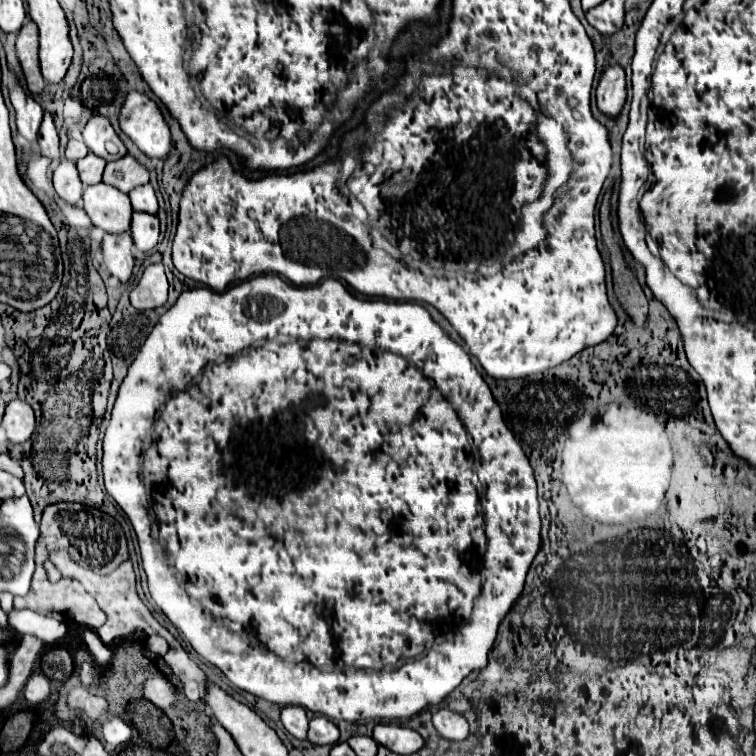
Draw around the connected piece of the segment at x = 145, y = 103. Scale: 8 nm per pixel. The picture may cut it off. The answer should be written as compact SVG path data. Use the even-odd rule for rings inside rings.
M130 90L120 108L118 122L122 132L148 158L164 158L170 152L170 128L156 102L152 102L146 94Z

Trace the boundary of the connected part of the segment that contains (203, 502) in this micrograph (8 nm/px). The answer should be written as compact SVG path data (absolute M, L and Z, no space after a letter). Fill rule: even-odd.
M260 274L260 276L254 276L250 280L244 280L232 288L228 288L222 294L208 290L208 288L186 290L178 296L176 304L170 306L158 318L156 326L152 328L152 332L140 346L134 362L128 368L126 378L120 384L120 392L118 392L116 404L112 408L110 424L106 428L104 442L102 442L102 448L104 448L102 472L104 472L106 492L118 502L118 506L124 510L124 514L128 516L128 520L134 526L138 546L140 546L142 566L148 576L148 590L150 590L154 602L162 608L162 612L170 618L170 622L186 636L186 640L192 644L192 648L202 658L206 658L210 664L218 666L234 686L238 686L258 698L276 702L276 704L302 706L310 712L324 714L330 720L348 720L348 722L366 719L393 720L394 718L410 718L410 716L418 714L424 706L440 704L450 692L456 690L456 686L472 670L486 666L488 652L496 640L498 626L500 626L502 618L510 612L510 608L514 606L518 596L522 594L528 568L540 550L540 514L538 514L538 494L536 494L534 472L532 472L528 456L524 454L524 450L516 442L514 434L506 426L508 424L500 412L500 406L494 400L494 396L492 396L488 384L484 382L484 378L480 376L480 372L474 368L470 354L460 344L456 344L434 322L434 318L422 304L392 302L392 300L386 302L382 298L360 298L360 296L350 294L350 290L340 280L334 280L334 278L326 278L322 284L318 282L312 286L294 286L294 284L290 286L280 276ZM150 516L154 516L158 530L160 530L158 540L154 540L150 536ZM346 668L360 668L360 676L346 676Z

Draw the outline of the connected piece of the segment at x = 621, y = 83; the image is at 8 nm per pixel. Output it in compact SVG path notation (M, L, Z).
M616 64L604 72L596 88L596 108L608 118L618 118L624 102L626 102L624 70Z

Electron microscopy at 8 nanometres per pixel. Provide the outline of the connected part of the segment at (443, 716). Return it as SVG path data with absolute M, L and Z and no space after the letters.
M438 708L432 714L432 722L434 722L436 730L440 732L440 736L444 736L446 740L464 740L464 738L468 738L468 722L458 712L452 712L448 708Z

